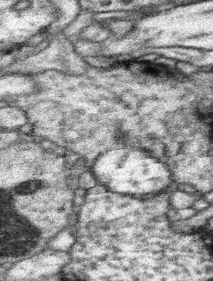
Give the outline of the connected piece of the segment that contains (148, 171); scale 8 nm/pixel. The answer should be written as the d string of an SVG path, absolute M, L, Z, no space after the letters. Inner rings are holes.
M123 146L118 149L110 149L96 154L95 161L90 168L98 184L107 186L118 194L126 194L134 197L149 197L166 190L168 186L175 184L172 181L172 172L168 170L168 164L161 159L154 158L141 146Z

